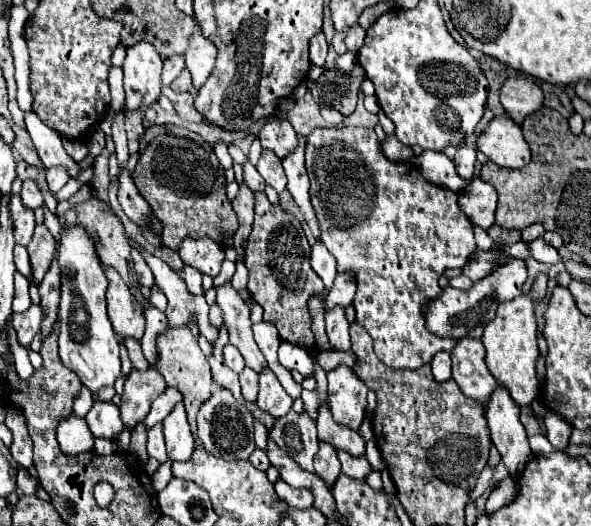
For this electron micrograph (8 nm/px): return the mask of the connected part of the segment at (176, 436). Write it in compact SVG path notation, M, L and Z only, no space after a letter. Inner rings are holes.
M178 402L174 410L164 418L164 436L170 460L188 460L192 456L194 438L182 402Z

